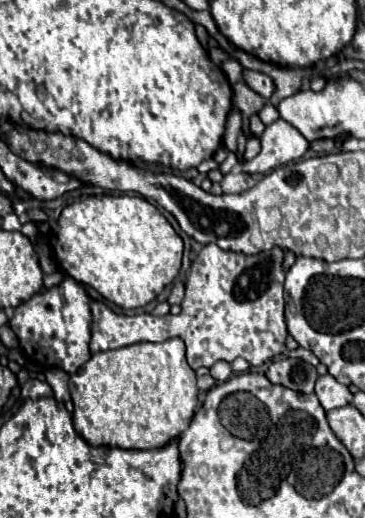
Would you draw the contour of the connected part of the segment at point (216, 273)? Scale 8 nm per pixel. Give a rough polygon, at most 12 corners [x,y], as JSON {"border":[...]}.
{"border":[[209,243],[179,315],[93,301],[90,351],[179,337],[191,369],[287,351],[281,247]]}

